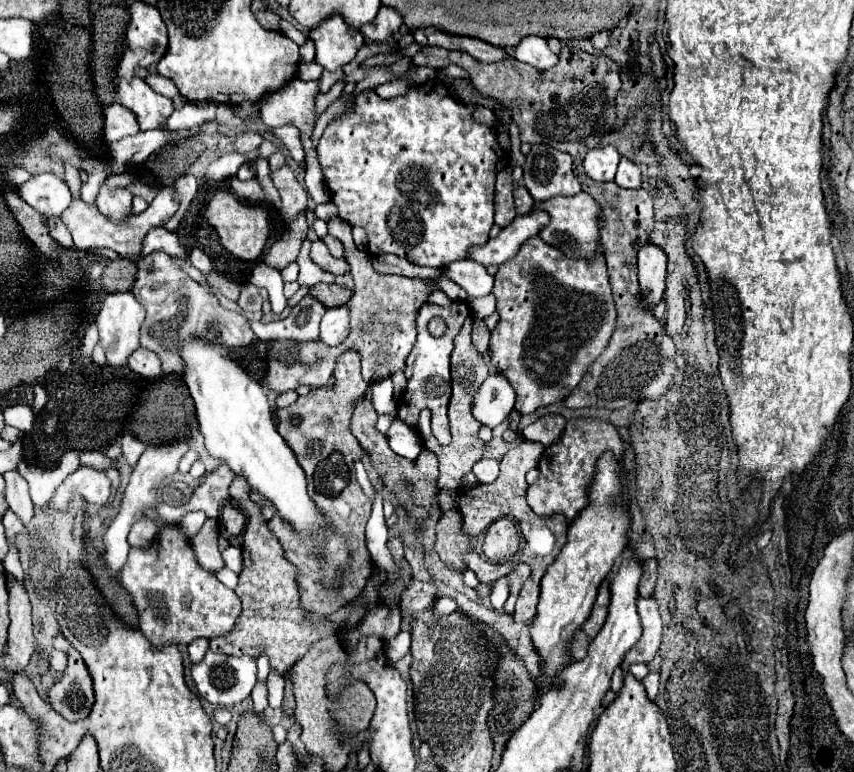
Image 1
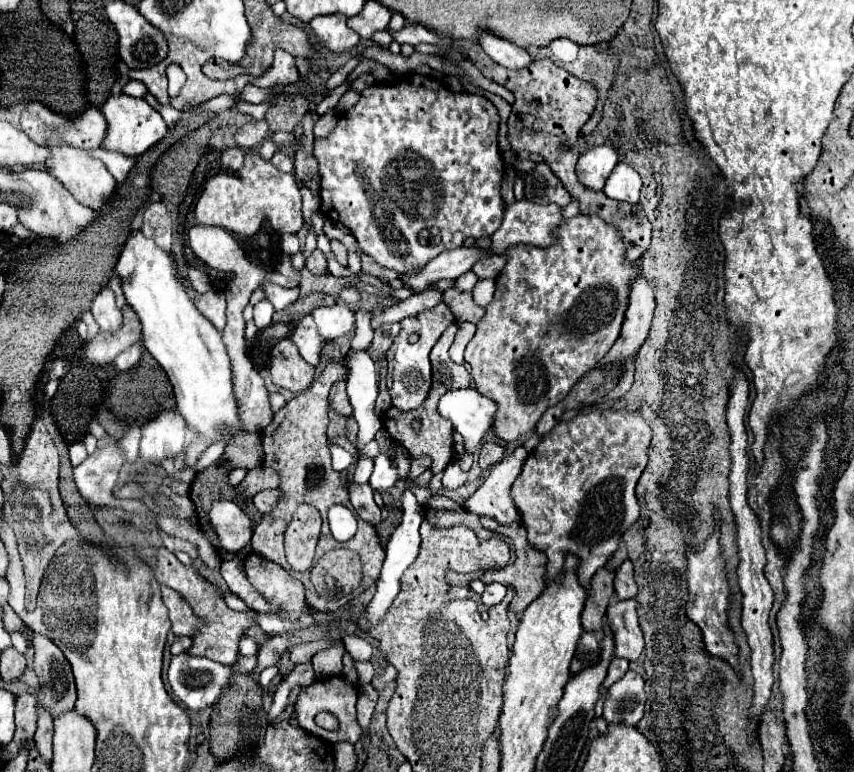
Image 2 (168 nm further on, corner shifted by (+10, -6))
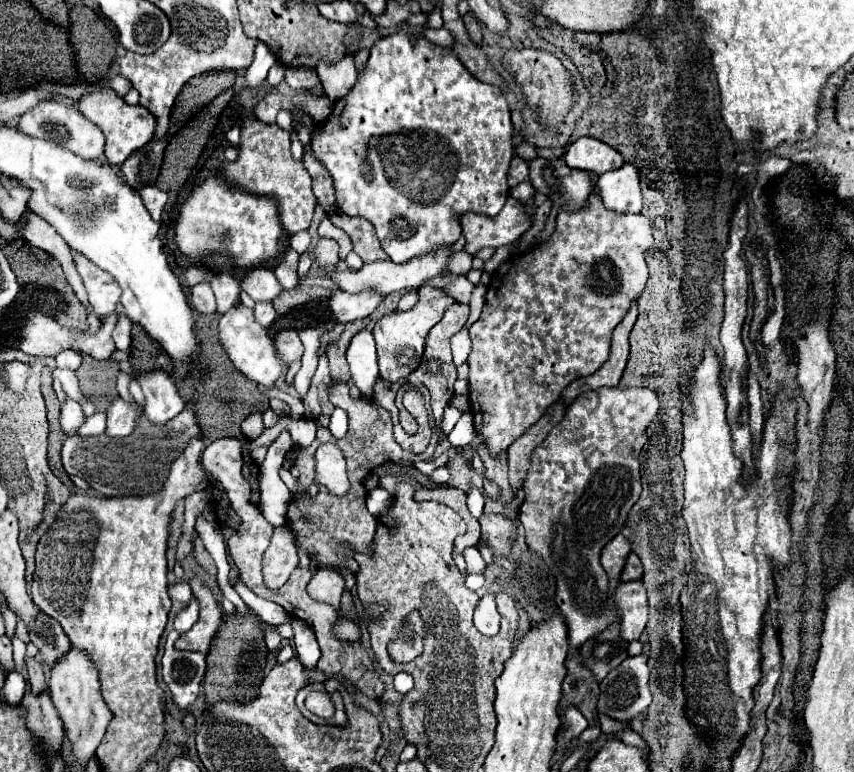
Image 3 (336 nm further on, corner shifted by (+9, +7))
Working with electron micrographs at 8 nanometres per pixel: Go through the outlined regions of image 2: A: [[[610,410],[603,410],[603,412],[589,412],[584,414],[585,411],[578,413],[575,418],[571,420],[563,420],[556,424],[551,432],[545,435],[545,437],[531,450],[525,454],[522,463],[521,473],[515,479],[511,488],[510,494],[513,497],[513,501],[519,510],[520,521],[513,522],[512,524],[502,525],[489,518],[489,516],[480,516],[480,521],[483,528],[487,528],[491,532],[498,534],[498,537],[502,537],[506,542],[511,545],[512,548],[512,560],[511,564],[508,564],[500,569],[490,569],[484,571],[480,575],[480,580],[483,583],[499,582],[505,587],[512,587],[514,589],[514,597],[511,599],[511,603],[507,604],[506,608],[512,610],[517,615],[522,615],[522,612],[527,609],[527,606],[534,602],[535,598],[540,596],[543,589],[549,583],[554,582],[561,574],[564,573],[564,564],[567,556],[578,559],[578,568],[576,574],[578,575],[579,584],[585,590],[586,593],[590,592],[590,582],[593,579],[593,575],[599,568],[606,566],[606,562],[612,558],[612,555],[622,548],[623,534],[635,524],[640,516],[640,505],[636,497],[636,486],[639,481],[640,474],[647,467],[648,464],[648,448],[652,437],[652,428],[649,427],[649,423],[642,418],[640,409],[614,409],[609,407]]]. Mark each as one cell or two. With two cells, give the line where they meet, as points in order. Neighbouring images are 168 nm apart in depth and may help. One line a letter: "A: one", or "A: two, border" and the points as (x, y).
A: two, border (520, 520), (525, 529), (526, 541), (545, 557), (543, 581), (546, 584)

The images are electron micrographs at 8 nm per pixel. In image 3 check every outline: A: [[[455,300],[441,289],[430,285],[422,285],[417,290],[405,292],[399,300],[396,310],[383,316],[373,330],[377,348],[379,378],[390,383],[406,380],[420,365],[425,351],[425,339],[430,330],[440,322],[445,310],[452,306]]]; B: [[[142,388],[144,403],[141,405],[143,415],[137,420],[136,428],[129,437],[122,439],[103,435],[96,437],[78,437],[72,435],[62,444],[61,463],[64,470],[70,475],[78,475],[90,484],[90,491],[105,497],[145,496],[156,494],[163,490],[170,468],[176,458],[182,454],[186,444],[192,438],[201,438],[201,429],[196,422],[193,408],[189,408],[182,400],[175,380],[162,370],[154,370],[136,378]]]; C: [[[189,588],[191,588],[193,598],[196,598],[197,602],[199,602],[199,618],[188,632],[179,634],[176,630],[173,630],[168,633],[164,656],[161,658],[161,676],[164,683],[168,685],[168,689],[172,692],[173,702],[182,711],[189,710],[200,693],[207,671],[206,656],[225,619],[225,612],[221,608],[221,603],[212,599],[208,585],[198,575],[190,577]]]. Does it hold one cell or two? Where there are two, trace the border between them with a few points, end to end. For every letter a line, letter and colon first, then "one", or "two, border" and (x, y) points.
A: two, border (417, 290), (416, 301), (413, 305), (406, 310), (395, 311)
B: two, border (187, 407), (163, 424), (151, 424), (142, 416)
C: two, border (179, 634), (174, 643), (178, 649), (198, 651), (205, 656)

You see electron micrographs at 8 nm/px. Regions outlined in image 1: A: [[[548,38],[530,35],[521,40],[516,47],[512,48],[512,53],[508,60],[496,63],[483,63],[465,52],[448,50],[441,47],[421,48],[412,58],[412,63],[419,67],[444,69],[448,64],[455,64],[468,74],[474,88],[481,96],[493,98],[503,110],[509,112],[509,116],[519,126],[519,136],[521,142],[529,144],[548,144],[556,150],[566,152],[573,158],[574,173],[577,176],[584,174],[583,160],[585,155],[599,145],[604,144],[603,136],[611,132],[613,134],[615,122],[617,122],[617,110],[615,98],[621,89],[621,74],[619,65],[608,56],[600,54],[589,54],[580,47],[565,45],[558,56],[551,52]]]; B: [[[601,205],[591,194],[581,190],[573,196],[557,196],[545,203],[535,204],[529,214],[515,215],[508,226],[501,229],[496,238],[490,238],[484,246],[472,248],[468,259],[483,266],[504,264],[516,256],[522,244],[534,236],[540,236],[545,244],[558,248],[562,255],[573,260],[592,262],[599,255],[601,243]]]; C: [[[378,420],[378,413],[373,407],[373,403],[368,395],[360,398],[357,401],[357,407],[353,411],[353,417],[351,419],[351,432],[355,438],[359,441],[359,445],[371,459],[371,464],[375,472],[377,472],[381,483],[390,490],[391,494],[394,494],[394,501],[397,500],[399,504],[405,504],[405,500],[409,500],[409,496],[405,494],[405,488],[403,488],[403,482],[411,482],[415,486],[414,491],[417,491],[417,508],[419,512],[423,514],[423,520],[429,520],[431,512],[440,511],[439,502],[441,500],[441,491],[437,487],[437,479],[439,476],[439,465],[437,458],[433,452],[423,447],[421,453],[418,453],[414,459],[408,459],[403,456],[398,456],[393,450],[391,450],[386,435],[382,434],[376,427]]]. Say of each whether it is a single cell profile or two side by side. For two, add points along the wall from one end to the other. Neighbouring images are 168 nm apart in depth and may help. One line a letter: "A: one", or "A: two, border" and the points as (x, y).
A: two, border (512, 53), (521, 61), (541, 71), (550, 70), (555, 66), (558, 54)
B: two, border (534, 208), (539, 207), (543, 209), (550, 217), (550, 220), (538, 234)
C: one

